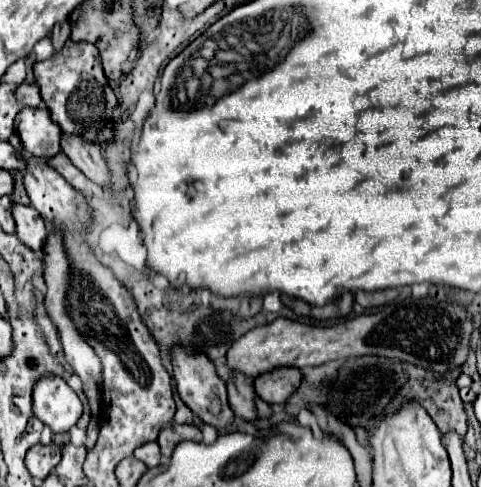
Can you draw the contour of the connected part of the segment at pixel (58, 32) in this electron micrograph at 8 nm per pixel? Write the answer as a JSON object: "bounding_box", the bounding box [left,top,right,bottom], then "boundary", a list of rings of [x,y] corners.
{"bounding_box":[51,22,71,50],"boundary":[[[67,22],[55,24],[55,28],[53,28],[53,32],[51,32],[51,42],[53,42],[55,50],[61,50],[63,44],[69,40],[69,36],[71,36],[71,28],[69,28]]]}

